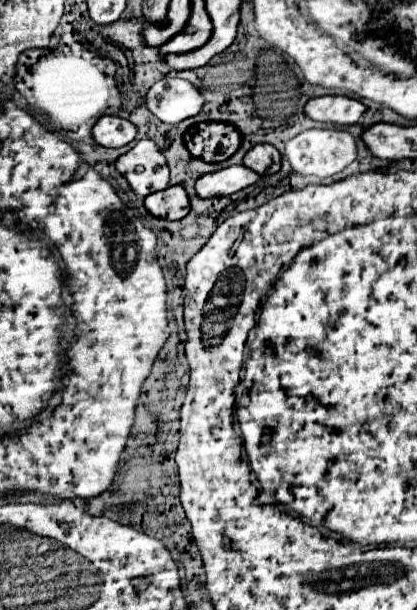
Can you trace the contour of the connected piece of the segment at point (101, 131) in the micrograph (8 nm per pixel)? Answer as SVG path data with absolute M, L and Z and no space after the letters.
M103 116L93 126L93 140L105 148L121 148L129 144L135 134L137 128L119 116Z

